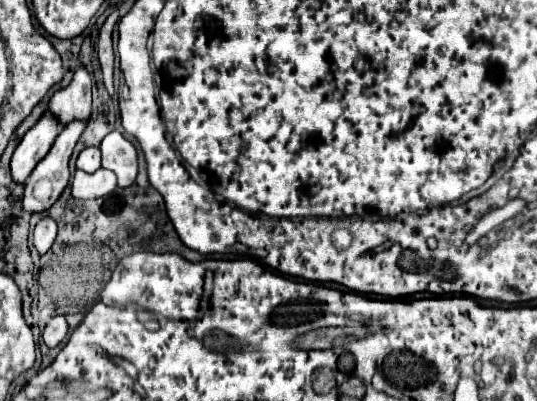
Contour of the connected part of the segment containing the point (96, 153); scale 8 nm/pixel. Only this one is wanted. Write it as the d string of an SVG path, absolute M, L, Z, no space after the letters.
M84 148L76 160L76 166L84 172L96 172L100 168L100 150L98 148Z

